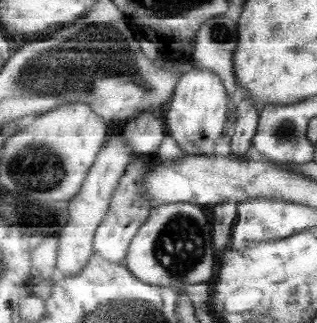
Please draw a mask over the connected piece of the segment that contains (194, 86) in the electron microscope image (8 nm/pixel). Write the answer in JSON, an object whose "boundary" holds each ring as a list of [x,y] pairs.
{"boundary":[[[193,67],[181,75],[164,119],[168,134],[178,141],[179,146],[192,155],[212,155],[216,145],[222,141],[228,119],[228,92],[224,80],[215,71]]]}

